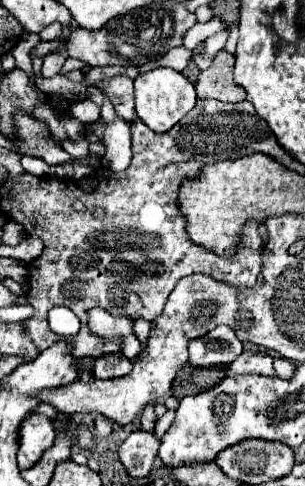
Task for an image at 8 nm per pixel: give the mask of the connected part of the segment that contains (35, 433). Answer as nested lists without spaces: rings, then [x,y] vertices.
[[[34,413],[20,427],[20,449],[18,449],[18,465],[20,469],[30,469],[40,461],[42,453],[52,447],[54,441],[54,425],[48,417]]]

